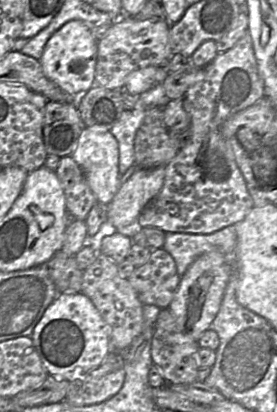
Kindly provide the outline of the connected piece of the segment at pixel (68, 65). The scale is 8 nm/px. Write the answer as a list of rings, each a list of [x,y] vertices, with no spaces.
[[[79,20],[67,22],[48,40],[39,60],[45,76],[72,98],[79,98],[95,85],[97,44],[91,26]]]

